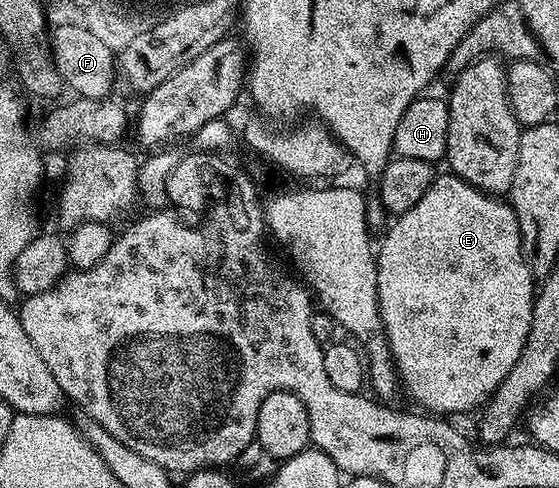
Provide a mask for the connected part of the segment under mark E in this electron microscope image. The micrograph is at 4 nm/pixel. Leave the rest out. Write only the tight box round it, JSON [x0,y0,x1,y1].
[376,172,534,416]

